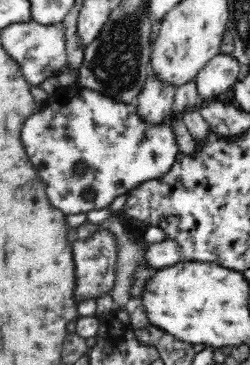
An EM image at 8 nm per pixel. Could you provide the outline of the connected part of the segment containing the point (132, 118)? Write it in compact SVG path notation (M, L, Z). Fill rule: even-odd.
M76 83L71 86L62 86L56 92L58 100L52 102L50 105L46 105L44 110L38 110L36 114L32 114L28 118L26 124L22 126L21 130L21 141L24 143L26 153L28 153L30 162L33 164L33 167L37 170L40 182L45 184L45 191L47 192L48 198L52 203L52 206L58 208L63 213L67 215L71 214L80 214L88 213L91 210L102 210L102 208L108 208L110 203L119 196L127 194L132 189L136 188L138 185L141 185L143 182L160 180L172 167L173 164L177 161L177 156L179 153L179 146L177 143L177 134L174 132L174 128L170 127L168 124L162 124L162 126L149 126L144 124L141 120L141 117L137 114L137 106L133 104L124 104L122 102L116 102L112 98L106 97L106 95L100 94L94 90L84 88ZM83 162L87 171L78 175L74 168L76 164ZM86 190L94 190L95 198L92 201L86 200L84 194Z

